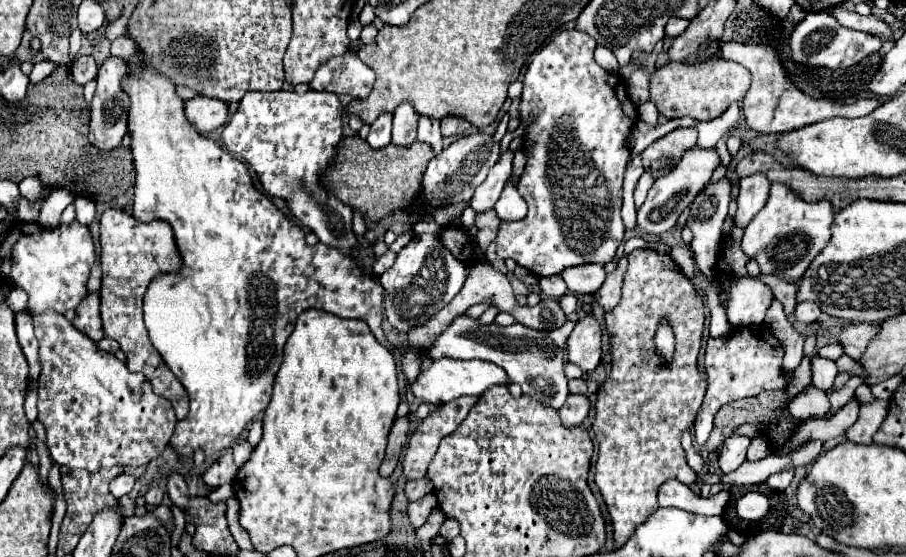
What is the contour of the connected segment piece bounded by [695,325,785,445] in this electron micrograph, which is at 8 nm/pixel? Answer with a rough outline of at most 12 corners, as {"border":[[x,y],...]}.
{"border":[[767,325],[709,337],[707,393],[695,441],[713,409],[783,387],[783,347]]}

